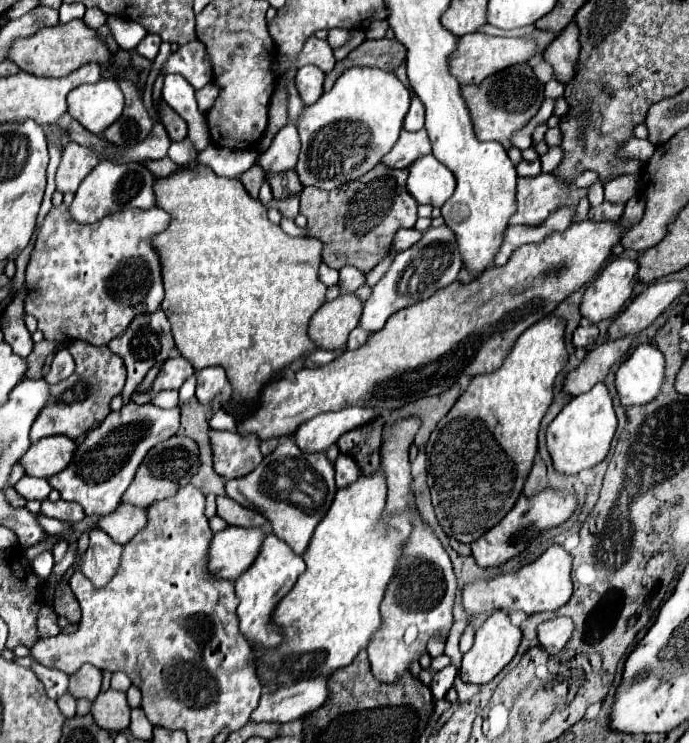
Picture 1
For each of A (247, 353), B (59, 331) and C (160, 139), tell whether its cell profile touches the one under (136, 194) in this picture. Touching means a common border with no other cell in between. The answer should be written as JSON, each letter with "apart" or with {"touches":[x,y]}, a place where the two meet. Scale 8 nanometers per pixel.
{"A":{"touches":[153,192]},"B":{"touches":[106,214]},"C":{"touches":[127,162]}}

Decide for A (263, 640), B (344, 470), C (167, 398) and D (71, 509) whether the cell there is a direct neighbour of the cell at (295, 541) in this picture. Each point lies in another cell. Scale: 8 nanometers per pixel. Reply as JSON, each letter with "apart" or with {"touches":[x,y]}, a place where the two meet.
{"A":{"touches":[285,542]},"B":{"touches":[334,475]},"C":"apart","D":"apart"}

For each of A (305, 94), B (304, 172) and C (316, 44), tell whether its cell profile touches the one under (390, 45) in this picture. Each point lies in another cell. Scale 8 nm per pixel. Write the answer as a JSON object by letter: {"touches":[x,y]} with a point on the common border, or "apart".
{"A":{"touches":[323,82]},"B":{"touches":[356,66]},"C":{"touches":[331,69]}}

